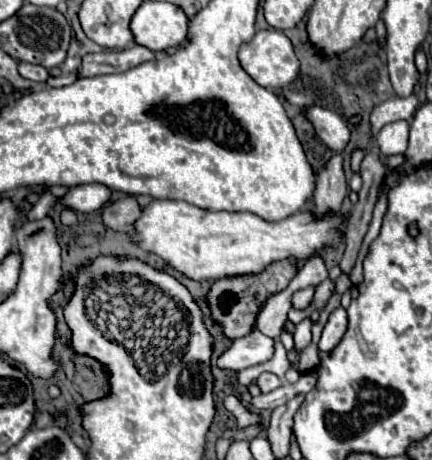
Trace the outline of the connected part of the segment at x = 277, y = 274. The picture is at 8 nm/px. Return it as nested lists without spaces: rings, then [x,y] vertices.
[[[284,260],[280,264],[270,264],[264,272],[254,274],[254,276],[238,276],[238,278],[220,278],[212,284],[212,290],[208,294],[208,304],[212,310],[212,318],[222,324],[224,334],[234,340],[250,332],[254,326],[258,306],[262,300],[268,300],[272,294],[284,290],[288,282],[296,276],[296,262],[294,260]]]

